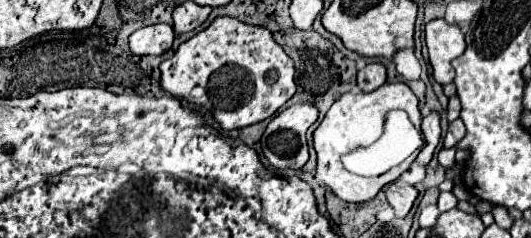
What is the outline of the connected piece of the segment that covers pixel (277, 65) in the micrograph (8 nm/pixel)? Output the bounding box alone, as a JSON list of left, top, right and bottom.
[160,16,296,130]

